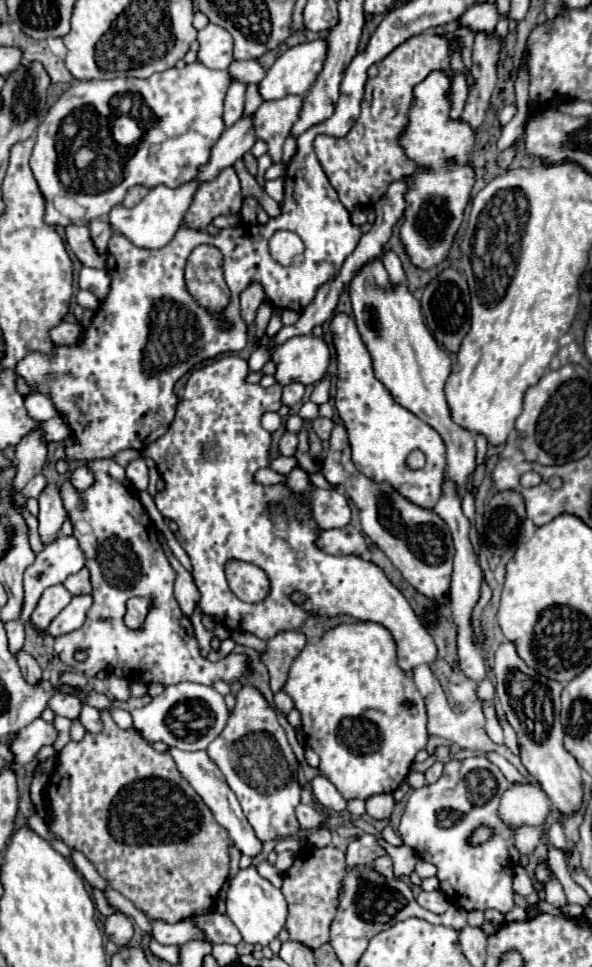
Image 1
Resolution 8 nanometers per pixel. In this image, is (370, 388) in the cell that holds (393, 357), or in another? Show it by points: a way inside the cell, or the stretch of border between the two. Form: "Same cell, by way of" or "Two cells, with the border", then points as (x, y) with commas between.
Two cells, with the border (354, 320), (357, 331), (361, 334), (361, 339), (371, 356), (373, 373), (376, 375), (376, 378), (401, 407), (408, 409), (417, 417)

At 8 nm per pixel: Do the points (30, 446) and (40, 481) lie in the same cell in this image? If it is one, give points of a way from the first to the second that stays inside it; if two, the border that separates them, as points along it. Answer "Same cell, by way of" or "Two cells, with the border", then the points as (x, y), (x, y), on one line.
Two cells, with the border (28, 500), (24, 495), (21, 495), (21, 489), (23, 489), (23, 487), (31, 479), (33, 479), (33, 477), (36, 477), (37, 475), (41, 474)

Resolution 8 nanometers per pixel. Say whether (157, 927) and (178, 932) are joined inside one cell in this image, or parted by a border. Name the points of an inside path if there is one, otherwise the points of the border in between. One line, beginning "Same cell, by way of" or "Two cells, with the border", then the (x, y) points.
Same cell, by way of (168, 929)

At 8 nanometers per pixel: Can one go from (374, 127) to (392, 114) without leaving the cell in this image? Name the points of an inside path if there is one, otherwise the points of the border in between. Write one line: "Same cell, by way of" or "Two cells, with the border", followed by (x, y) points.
Same cell, by way of (382, 119)

